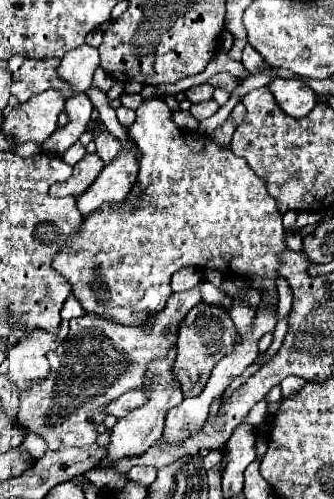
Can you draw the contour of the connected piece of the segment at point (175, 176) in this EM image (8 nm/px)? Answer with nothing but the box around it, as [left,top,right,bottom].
[53,97,285,331]

